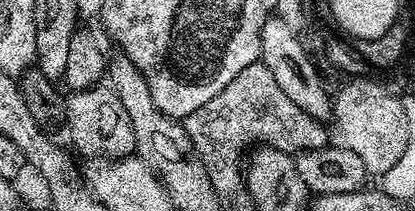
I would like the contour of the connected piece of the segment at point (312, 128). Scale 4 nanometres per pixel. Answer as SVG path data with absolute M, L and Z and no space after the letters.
M260 60L246 66L246 70L242 70L226 90L210 98L206 106L198 106L194 114L183 117L182 123L186 134L190 134L190 142L202 166L206 166L210 182L217 186L224 181L224 176L232 176L232 180L243 184L243 171L236 176L242 168L232 168L232 164L228 164L228 172L224 172L224 156L232 160L236 148L244 152L246 146L263 146L299 154L310 148L327 148L330 144L328 132L324 129L327 127L310 114L298 110L298 106L282 94L278 82L274 82L274 74L270 74Z

